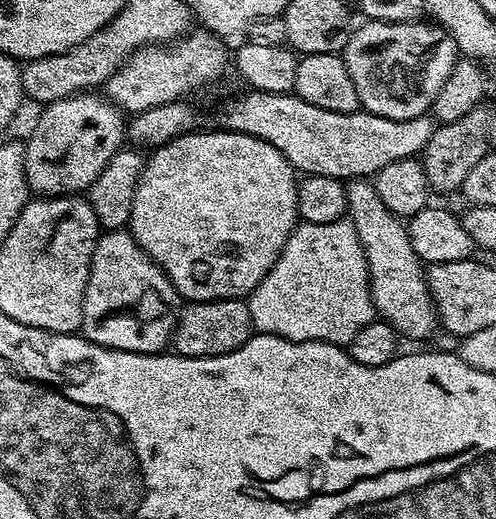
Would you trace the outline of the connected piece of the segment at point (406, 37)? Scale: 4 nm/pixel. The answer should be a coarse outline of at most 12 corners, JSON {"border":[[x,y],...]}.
{"border":[[362,21],[343,51],[362,107],[422,117],[459,60],[436,24]]}

